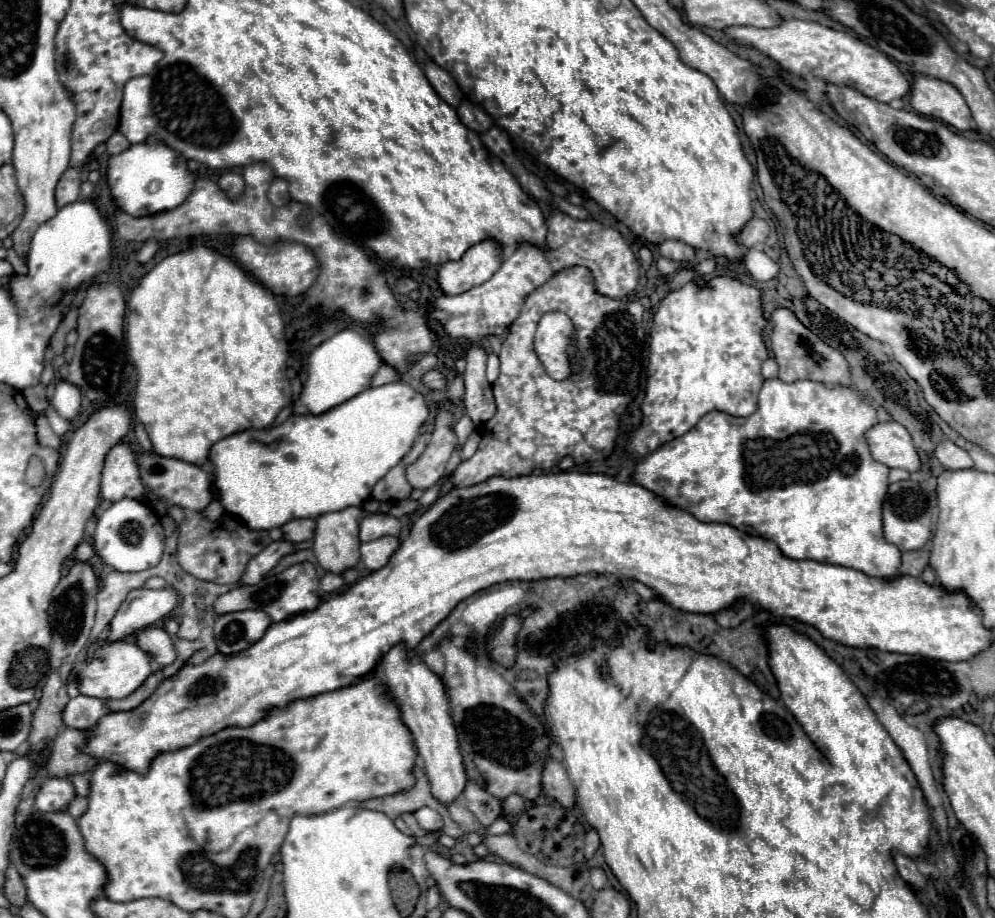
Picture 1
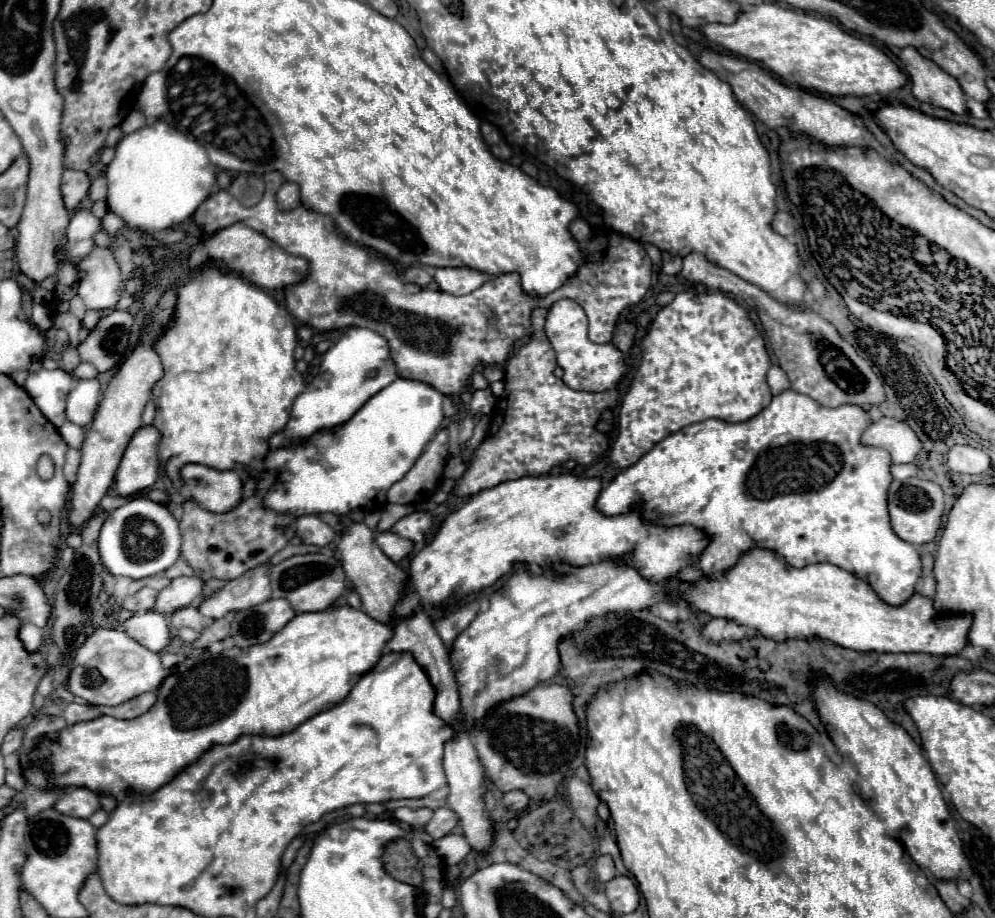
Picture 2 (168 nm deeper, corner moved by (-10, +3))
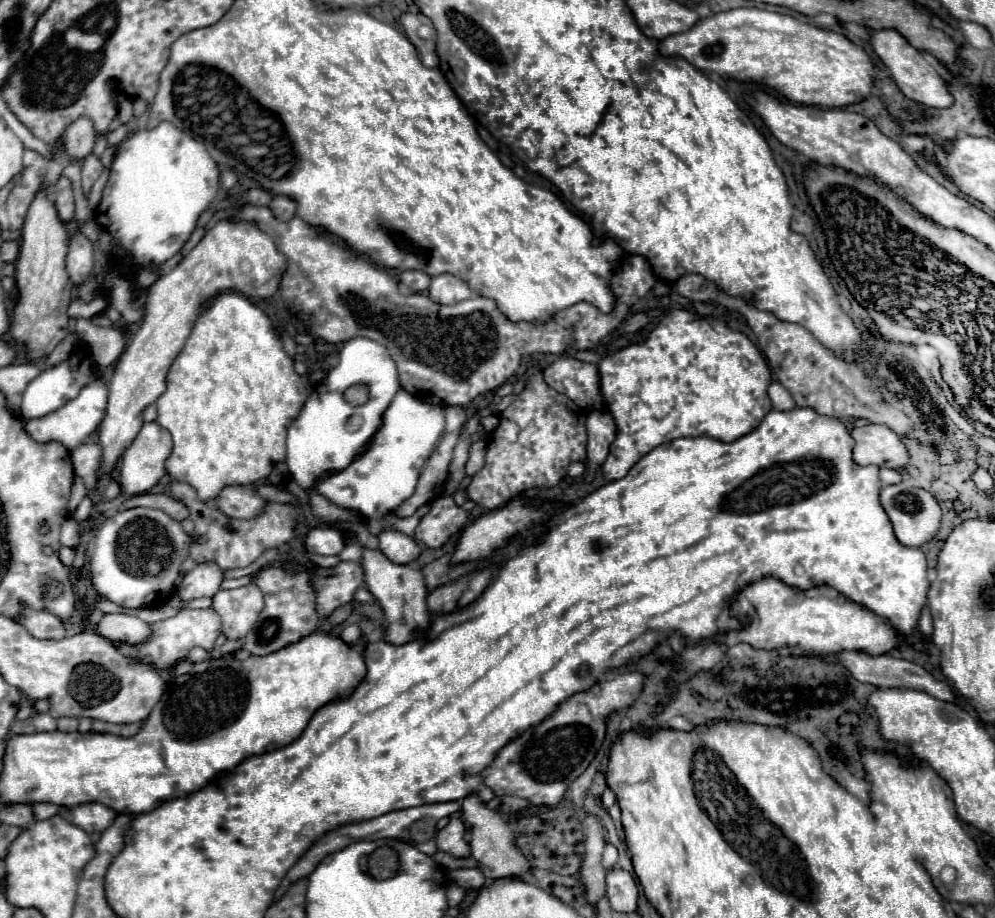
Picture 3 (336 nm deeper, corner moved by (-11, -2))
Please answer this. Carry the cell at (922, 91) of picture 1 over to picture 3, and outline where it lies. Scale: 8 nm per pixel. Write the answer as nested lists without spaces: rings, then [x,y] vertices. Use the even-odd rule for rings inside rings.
[[[884,29],[884,31],[870,31],[870,43],[876,51],[876,55],[882,59],[882,63],[890,69],[892,79],[896,81],[896,85],[900,87],[900,91],[910,97],[912,101],[918,101],[922,105],[928,107],[936,107],[936,109],[944,109],[954,105],[954,97],[950,95],[946,81],[938,75],[938,71],[926,61],[924,53],[920,53],[918,49],[914,49],[912,45],[906,43],[906,39],[894,31],[894,29]]]

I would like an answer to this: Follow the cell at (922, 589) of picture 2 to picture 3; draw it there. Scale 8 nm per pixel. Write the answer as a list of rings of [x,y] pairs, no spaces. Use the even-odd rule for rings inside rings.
[[[924,607],[922,613],[920,613],[920,621],[918,621],[918,629],[920,629],[920,635],[928,637],[932,635],[932,621],[930,621],[930,609]]]

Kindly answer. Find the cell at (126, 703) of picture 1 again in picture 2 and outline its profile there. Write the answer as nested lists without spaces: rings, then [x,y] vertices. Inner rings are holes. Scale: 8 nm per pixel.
[[[145,692],[125,704],[119,704],[119,706],[113,706],[113,708],[105,708],[101,706],[99,712],[101,714],[107,714],[107,716],[113,716],[113,718],[119,718],[119,720],[133,720],[141,714],[145,714],[151,706],[155,704],[155,692]]]

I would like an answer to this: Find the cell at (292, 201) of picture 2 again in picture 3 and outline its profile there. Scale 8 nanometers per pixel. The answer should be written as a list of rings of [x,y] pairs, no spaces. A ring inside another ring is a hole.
[[[276,195],[270,203],[270,209],[280,221],[290,221],[296,215],[296,201],[286,195]]]

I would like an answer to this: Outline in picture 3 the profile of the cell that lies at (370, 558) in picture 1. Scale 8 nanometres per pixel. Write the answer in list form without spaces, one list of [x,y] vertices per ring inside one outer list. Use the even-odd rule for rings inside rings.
[[[382,531],[378,535],[378,539],[380,539],[380,551],[390,561],[400,563],[400,565],[416,561],[420,551],[422,551],[412,537],[404,535],[404,533],[398,533],[398,531]]]

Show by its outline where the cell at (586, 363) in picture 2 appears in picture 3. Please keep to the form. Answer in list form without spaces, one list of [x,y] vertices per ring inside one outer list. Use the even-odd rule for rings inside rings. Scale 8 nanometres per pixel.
[[[688,309],[666,311],[664,319],[640,345],[628,345],[608,355],[566,349],[566,355],[598,367],[604,407],[612,413],[618,427],[616,439],[610,445],[610,455],[602,465],[602,473],[608,481],[622,479],[646,453],[678,437],[710,435],[720,441],[734,441],[756,429],[762,417],[772,409],[766,393],[772,375],[758,347],[744,333],[732,331],[722,319],[698,317],[688,323]]]

